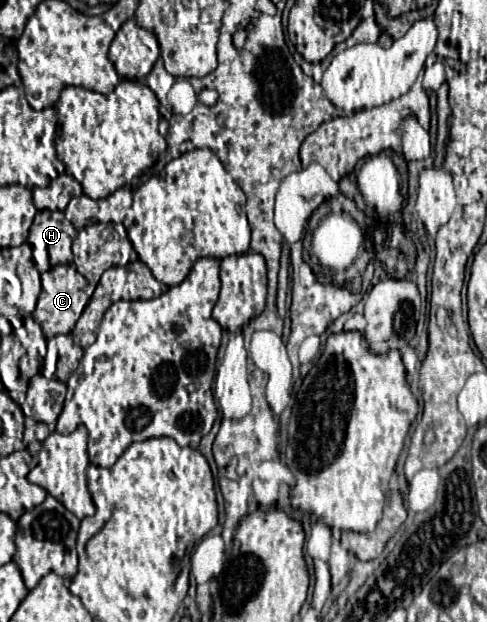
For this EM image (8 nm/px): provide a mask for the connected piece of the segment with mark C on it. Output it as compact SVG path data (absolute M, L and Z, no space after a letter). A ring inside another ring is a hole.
M64 264L50 268L42 274L42 294L38 298L36 310L32 312L34 320L42 326L46 338L54 338L58 334L70 334L76 324L76 320L87 306L97 284L90 284L73 264Z

